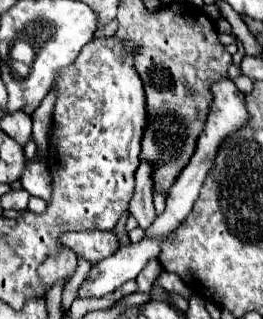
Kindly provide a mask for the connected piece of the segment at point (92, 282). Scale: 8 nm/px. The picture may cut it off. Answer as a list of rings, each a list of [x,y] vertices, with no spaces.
[[[146,236],[136,244],[120,246],[116,254],[100,260],[88,272],[86,282],[78,290],[78,298],[100,298],[124,282],[134,280],[150,260],[160,258],[160,246],[168,240],[166,236]]]

